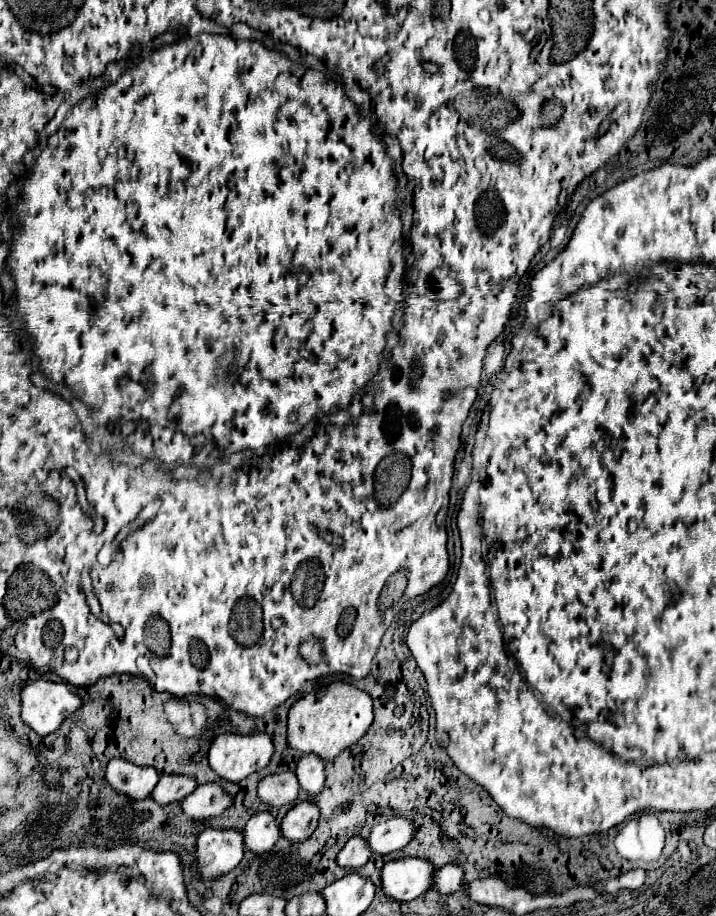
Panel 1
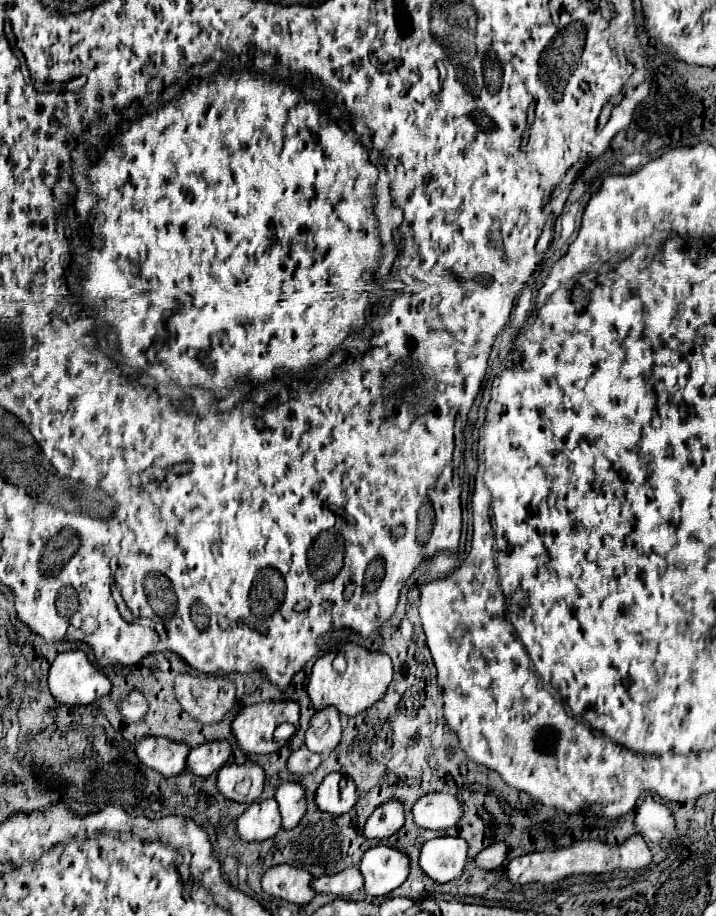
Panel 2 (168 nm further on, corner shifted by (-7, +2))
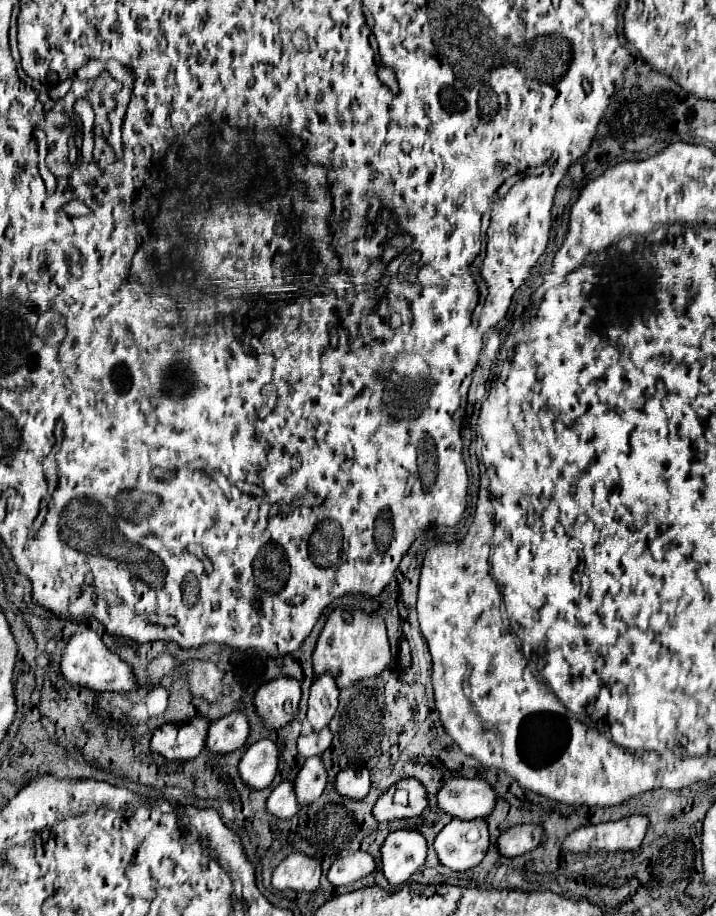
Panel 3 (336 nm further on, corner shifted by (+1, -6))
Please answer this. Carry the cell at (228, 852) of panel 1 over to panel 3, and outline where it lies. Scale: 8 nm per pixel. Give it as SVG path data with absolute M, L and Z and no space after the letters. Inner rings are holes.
M281 781L267 799L267 811L277 819L289 819L299 811L293 781Z

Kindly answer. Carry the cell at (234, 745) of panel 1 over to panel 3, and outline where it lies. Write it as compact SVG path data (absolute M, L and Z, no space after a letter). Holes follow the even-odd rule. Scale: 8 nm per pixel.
M277 677L265 683L255 695L255 707L263 717L263 723L271 731L279 731L283 725L291 721L297 713L297 705L301 699L301 683L295 677ZM285 705L291 705L293 715L285 711Z

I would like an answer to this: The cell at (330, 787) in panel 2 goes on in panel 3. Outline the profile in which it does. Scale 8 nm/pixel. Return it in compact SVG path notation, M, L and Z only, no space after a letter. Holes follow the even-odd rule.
M367 767L361 769L343 769L337 779L335 787L339 795L351 797L351 799L363 799L371 789L371 771Z

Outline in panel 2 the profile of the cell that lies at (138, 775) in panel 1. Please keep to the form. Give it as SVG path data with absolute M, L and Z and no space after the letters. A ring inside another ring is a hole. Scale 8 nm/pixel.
M141 739L135 745L137 759L145 767L165 777L175 777L183 773L187 753L189 751L187 747L183 747L183 743L169 743L167 739Z

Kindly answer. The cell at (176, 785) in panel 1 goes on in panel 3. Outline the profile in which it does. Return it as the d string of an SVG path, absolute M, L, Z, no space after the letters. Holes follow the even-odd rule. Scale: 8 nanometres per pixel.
M231 711L229 715L217 719L209 727L207 749L213 753L229 753L239 749L249 737L249 721L243 711Z

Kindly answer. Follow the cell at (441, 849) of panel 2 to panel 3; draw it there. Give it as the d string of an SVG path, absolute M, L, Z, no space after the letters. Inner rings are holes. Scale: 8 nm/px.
M451 819L435 839L435 851L441 865L453 871L467 871L479 865L489 849L487 819Z

